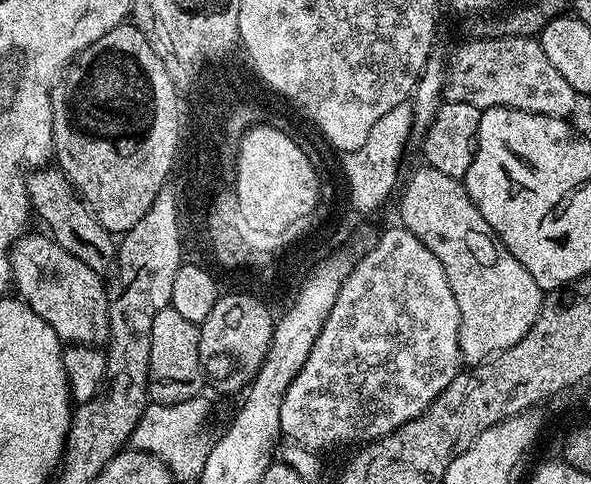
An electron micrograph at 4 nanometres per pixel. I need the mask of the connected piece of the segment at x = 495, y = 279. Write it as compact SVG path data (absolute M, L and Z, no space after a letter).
M424 164L421 170L416 170L408 178L404 186L404 195L400 198L400 218L403 229L414 232L434 256L438 256L438 264L442 264L442 272L446 272L446 280L450 280L450 292L454 292L454 300L458 300L460 313L460 327L458 340L460 341L460 356L465 363L479 364L495 358L506 348L514 348L526 332L536 323L536 318L542 308L545 291L518 264L518 260L505 246L500 244L499 238L493 234L486 224L482 212L470 200L463 181L454 176L445 176L438 172L438 168Z

